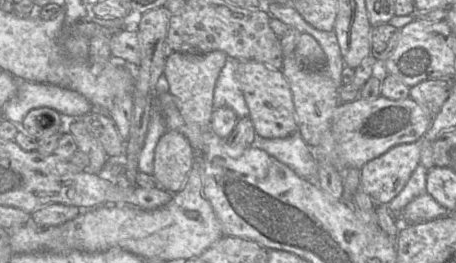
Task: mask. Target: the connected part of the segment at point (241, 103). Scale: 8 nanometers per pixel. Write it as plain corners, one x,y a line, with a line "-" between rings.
227,58
214,89
213,108
231,108
238,118
249,117
249,109
237,79
237,60

